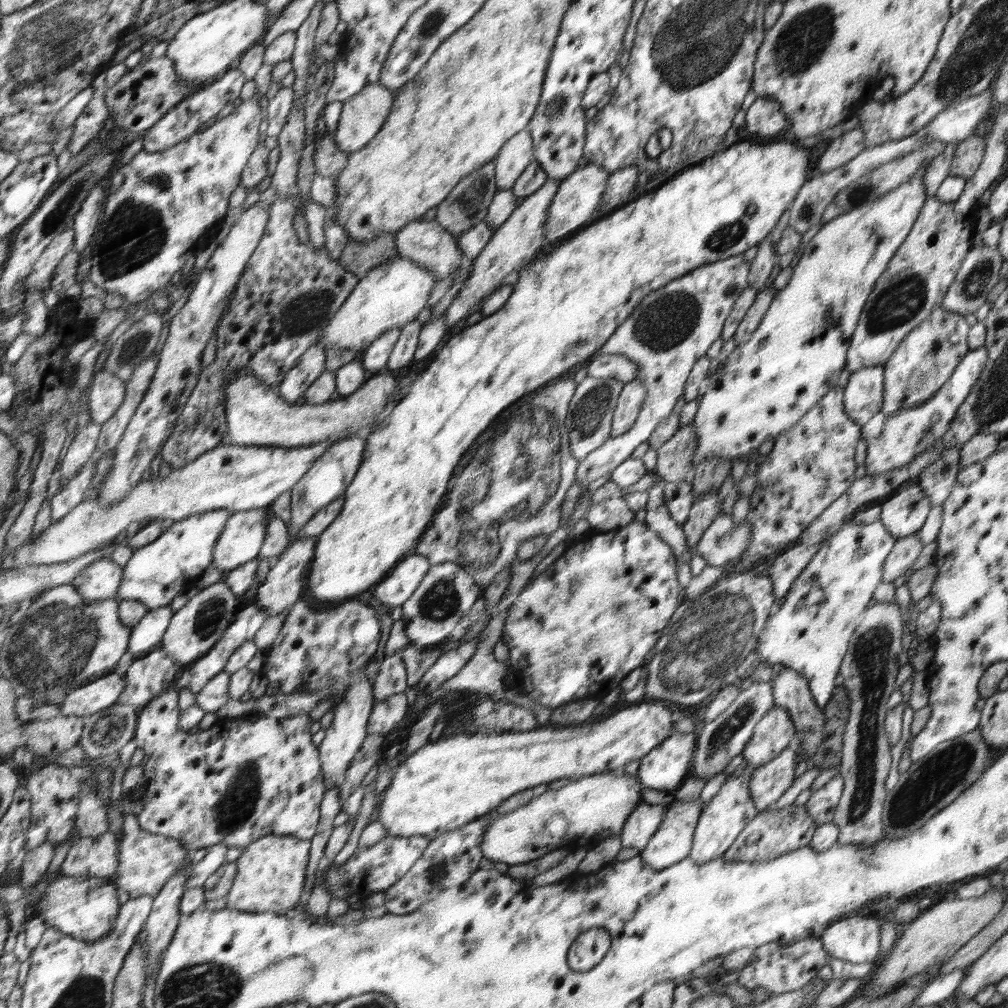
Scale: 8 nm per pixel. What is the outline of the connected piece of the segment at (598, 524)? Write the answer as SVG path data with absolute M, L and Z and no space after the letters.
M612 496L599 504L592 504L585 516L592 533L620 529L635 520L635 512L628 508L624 496Z

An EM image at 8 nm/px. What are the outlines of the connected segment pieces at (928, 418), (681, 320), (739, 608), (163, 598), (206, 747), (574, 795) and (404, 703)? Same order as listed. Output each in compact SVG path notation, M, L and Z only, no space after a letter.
M987 348L971 349L966 353L948 380L934 393L932 398L925 400L922 405L912 409L900 409L895 413L886 415L884 412L875 414L863 428L864 440L867 440L867 458L863 464L868 475L884 474L892 470L903 468L912 464L920 454L930 453L936 441L944 438L943 434L948 430L956 411L967 399L968 393L987 361Z
M743 254L692 269L662 289L648 293L614 334L594 352L592 359L606 354L623 354L633 360L637 364L635 379L647 387L647 398L632 429L608 439L579 462L575 478L581 486L588 486L614 472L621 462L632 457L637 446L651 438L660 422L671 416L678 396L684 394L684 384L694 363L720 337L734 301L750 286L749 274L750 263Z
M752 570L725 575L696 600L685 597L676 614L672 614L668 630L664 630L666 639L648 654L643 667L648 677L644 698L662 698L692 706L701 703L710 692L720 690L726 672L738 668L754 646L758 646L758 636L772 615L775 601L773 579Z
M230 509L211 510L184 518L183 521L176 521L152 544L137 549L125 567L119 600L139 600L149 610L154 610L172 604L179 594L194 590L202 582L204 572L212 566L216 545L234 513Z
M175 690L167 691L162 696L156 698L151 705L142 709L135 740L139 748L142 748L148 756L151 756L146 765L146 772L143 780L127 794L123 794L122 808L126 814L135 814L140 819L140 824L144 830L154 834L169 836L171 839L183 842L192 852L200 850L202 847L213 847L225 844L227 847L246 847L262 838L272 834L294 835L296 838L310 840L318 832L320 817L322 817L322 802L326 793L326 779L322 774L322 760L318 760L318 750L312 746L312 736L310 736L310 726L312 720L309 715L299 715L289 717L288 720L272 720L272 718L262 718L262 716L245 716L240 720L220 718L214 726L206 731L198 731L196 734L180 730L180 717L183 710L180 710L180 692Z
M622 771L579 777L560 790L547 791L528 804L500 818L493 818L482 839L483 857L495 862L505 862L507 865L524 865L537 858L546 857L554 850L566 849L570 854L580 848L589 851L611 836L621 836L628 817L640 804L640 790L642 785L638 784L636 777Z
M404 693L396 694L376 702L374 713L368 725L368 735L384 735L392 732L408 714L408 697Z

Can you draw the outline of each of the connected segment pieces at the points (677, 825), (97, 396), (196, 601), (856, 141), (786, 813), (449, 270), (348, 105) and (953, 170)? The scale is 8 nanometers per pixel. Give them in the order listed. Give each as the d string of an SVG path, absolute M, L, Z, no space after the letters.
M701 800L678 802L669 806L658 830L639 854L648 866L656 870L676 865L691 854L692 834L698 824Z
M104 368L97 372L89 393L93 421L103 425L121 409L127 397L127 383Z
M225 579L202 589L182 610L175 613L161 648L180 663L180 667L207 656L222 640L241 611L241 599Z
M857 126L829 141L825 152L817 162L817 173L828 173L858 156L864 149L864 131Z
M790 805L780 810L762 811L746 824L732 846L721 857L726 862L772 860L808 845L817 827L814 818L808 814L804 805Z
M416 219L400 229L395 234L395 238L396 250L399 252L400 258L410 259L418 262L420 266L430 267L439 280L450 278L454 272L463 266L462 262L467 262L467 259L463 257L462 252L459 250L455 237L451 232L438 225L435 220L426 222Z
M379 83L368 85L362 92L343 104L339 118L339 128L334 134L337 147L348 154L366 147L375 134L383 128L394 106L396 92L381 86Z
M975 134L959 142L949 166L949 176L962 177L964 180L975 176L983 162L984 148L987 148L984 138L978 138Z

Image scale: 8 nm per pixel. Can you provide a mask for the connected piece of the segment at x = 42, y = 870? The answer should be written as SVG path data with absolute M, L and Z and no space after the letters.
M45 842L38 849L31 850L26 854L20 877L20 884L23 888L33 886L50 870L58 845L53 842Z

